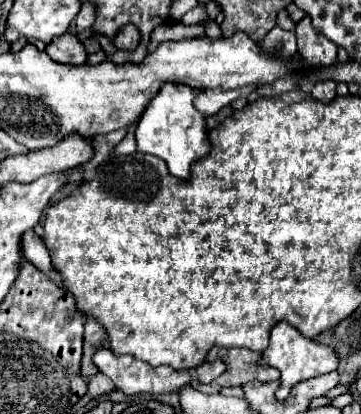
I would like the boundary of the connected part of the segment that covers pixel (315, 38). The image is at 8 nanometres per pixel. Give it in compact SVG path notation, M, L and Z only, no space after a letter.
M303 17L297 23L295 35L297 35L299 53L303 55L303 59L309 65L325 65L327 67L327 65L337 63L337 45L313 29L311 17Z

